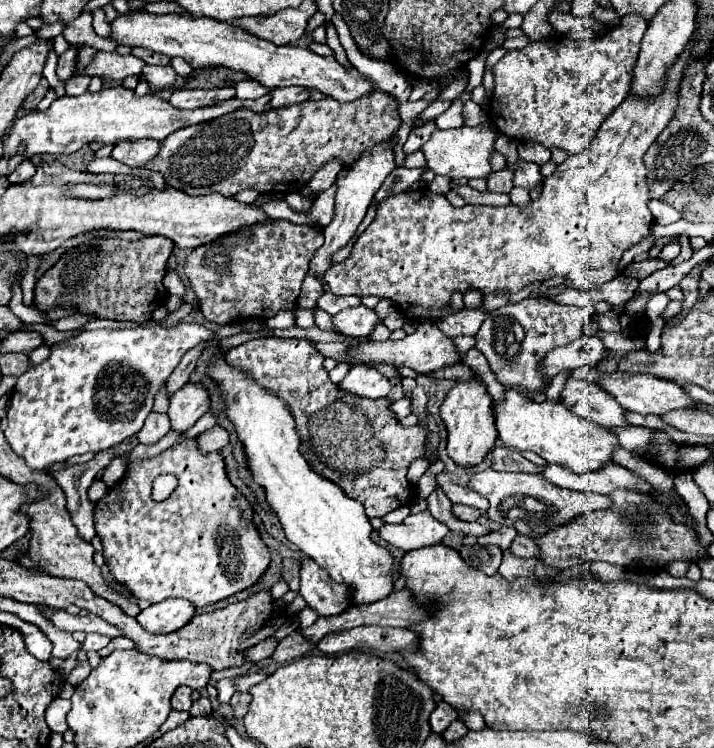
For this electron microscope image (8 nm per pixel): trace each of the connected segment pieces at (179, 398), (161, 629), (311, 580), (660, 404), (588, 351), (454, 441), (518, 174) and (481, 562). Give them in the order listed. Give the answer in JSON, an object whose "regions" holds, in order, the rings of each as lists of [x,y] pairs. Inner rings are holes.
{"regions":[[[[187,382],[169,398],[169,420],[173,430],[189,430],[211,408],[211,396],[205,384]]],[[[169,598],[141,610],[137,622],[151,634],[169,634],[183,628],[195,616],[195,608],[183,598]]],[[[301,556],[301,588],[299,594],[305,598],[307,606],[319,616],[331,616],[333,612],[343,612],[347,604],[347,588],[331,582],[327,572],[323,572],[315,560]]],[[[615,372],[611,376],[597,376],[595,382],[599,382],[599,386],[607,392],[611,392],[619,404],[623,408],[627,408],[629,412],[637,412],[637,414],[667,414],[671,410],[693,410],[697,408],[697,400],[693,400],[689,396],[689,392],[675,384],[675,382],[667,382],[667,380],[659,380],[655,376],[647,376],[647,374],[639,374],[639,376],[623,376],[623,372]]],[[[581,336],[579,340],[573,340],[563,348],[555,348],[545,356],[543,376],[553,378],[561,370],[573,372],[575,368],[581,368],[581,366],[597,366],[603,358],[603,352],[605,352],[605,346],[599,336]]],[[[473,376],[471,380],[457,380],[455,382],[455,386],[447,392],[447,396],[441,404],[441,418],[443,418],[445,428],[449,432],[447,452],[455,464],[475,466],[493,448],[493,442],[497,438],[495,418],[493,418],[493,398],[487,392],[487,386],[479,376]]],[[[519,162],[517,170],[515,170],[515,186],[527,188],[527,190],[535,190],[543,186],[543,176],[539,172],[539,164],[531,164],[531,162]]],[[[475,544],[475,546],[463,546],[459,550],[459,554],[465,558],[465,562],[469,566],[473,566],[475,570],[481,570],[485,574],[495,574],[499,564],[501,564],[501,548],[499,546],[481,546],[481,544]]]]}

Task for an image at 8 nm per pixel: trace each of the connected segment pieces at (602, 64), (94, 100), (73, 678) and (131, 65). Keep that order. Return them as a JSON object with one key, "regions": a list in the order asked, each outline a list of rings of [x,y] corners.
{"regions":[[[[625,16],[621,18],[621,28],[609,30],[605,36],[595,40],[573,42],[569,38],[547,38],[539,42],[531,42],[521,50],[509,50],[495,66],[495,90],[493,102],[489,106],[489,118],[493,126],[515,140],[531,140],[539,142],[545,148],[563,148],[569,154],[583,152],[597,134],[601,122],[629,96],[633,82],[633,68],[637,64],[639,42],[643,32],[647,30],[647,22],[641,16]]],[[[111,86],[111,88],[101,88],[99,92],[85,92],[81,96],[61,96],[57,98],[47,110],[31,110],[23,118],[19,118],[9,136],[3,140],[3,156],[15,156],[19,148],[23,148],[25,158],[33,158],[35,154],[73,154],[77,152],[83,144],[91,142],[103,142],[103,144],[117,144],[123,140],[141,140],[141,138],[155,138],[163,142],[169,134],[173,134],[179,128],[193,126],[207,122],[211,118],[223,116],[227,112],[233,112],[241,106],[247,106],[255,112],[267,110],[269,108],[269,94],[257,98],[257,100],[223,100],[219,104],[195,108],[195,110],[177,110],[173,108],[167,100],[155,96],[155,94],[145,94],[137,98],[133,90],[127,90],[123,86]]],[[[88,661],[82,662],[79,666],[75,667],[68,677],[68,681],[77,686],[85,680],[92,671],[92,667]]],[[[99,52],[99,56],[95,56],[95,64],[91,64],[91,70],[87,68],[87,72],[81,72],[81,74],[87,74],[87,76],[99,76],[103,82],[105,80],[117,80],[117,82],[123,82],[123,78],[131,76],[131,74],[141,74],[141,70],[145,68],[145,62],[133,54],[127,54],[127,56],[121,56],[117,52]]]]}

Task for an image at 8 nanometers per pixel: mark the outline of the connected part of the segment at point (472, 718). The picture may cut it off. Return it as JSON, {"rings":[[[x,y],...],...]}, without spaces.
{"rings":[[[469,712],[469,714],[465,714],[465,716],[463,716],[463,722],[467,724],[469,730],[483,730],[483,728],[487,726],[485,720],[483,720],[483,716],[477,714],[477,712]]]}

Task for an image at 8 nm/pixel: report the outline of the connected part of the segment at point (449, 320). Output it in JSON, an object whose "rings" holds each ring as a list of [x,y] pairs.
{"rings":[[[463,308],[457,314],[451,314],[445,320],[437,322],[437,326],[449,338],[455,338],[455,336],[475,336],[477,330],[481,328],[485,316],[487,316],[485,310],[467,310],[467,308]]]}

